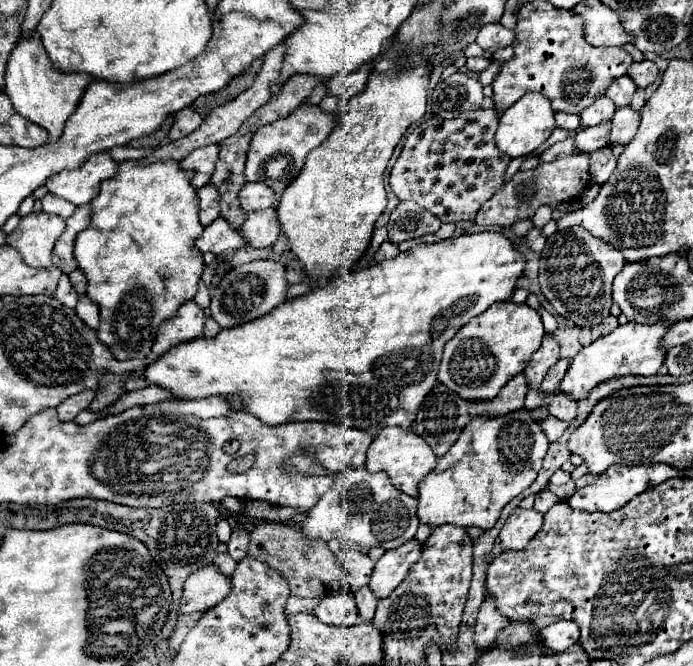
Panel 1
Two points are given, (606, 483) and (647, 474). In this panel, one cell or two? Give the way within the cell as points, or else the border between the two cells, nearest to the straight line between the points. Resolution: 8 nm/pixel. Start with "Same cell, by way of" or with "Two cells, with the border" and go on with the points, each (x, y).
Same cell, by way of (620, 491)

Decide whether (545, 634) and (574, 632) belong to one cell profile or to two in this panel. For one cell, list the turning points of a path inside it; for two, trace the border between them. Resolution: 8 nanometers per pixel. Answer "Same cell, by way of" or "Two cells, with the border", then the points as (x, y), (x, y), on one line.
Same cell, by way of (559, 628)

